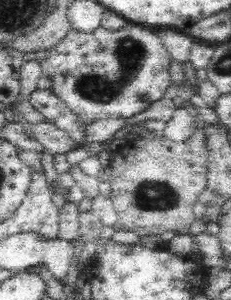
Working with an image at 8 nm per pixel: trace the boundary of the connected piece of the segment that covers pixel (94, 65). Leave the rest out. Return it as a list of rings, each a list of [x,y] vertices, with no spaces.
[[[130,25],[118,31],[106,31],[102,26],[93,29],[92,33],[84,33],[70,28],[62,41],[46,50],[46,57],[36,60],[35,52],[23,54],[27,64],[38,62],[41,75],[52,81],[49,90],[76,116],[80,123],[107,120],[110,117],[125,119],[144,111],[153,101],[158,101],[171,85],[169,65],[171,57],[162,44],[160,37],[144,27]]]

